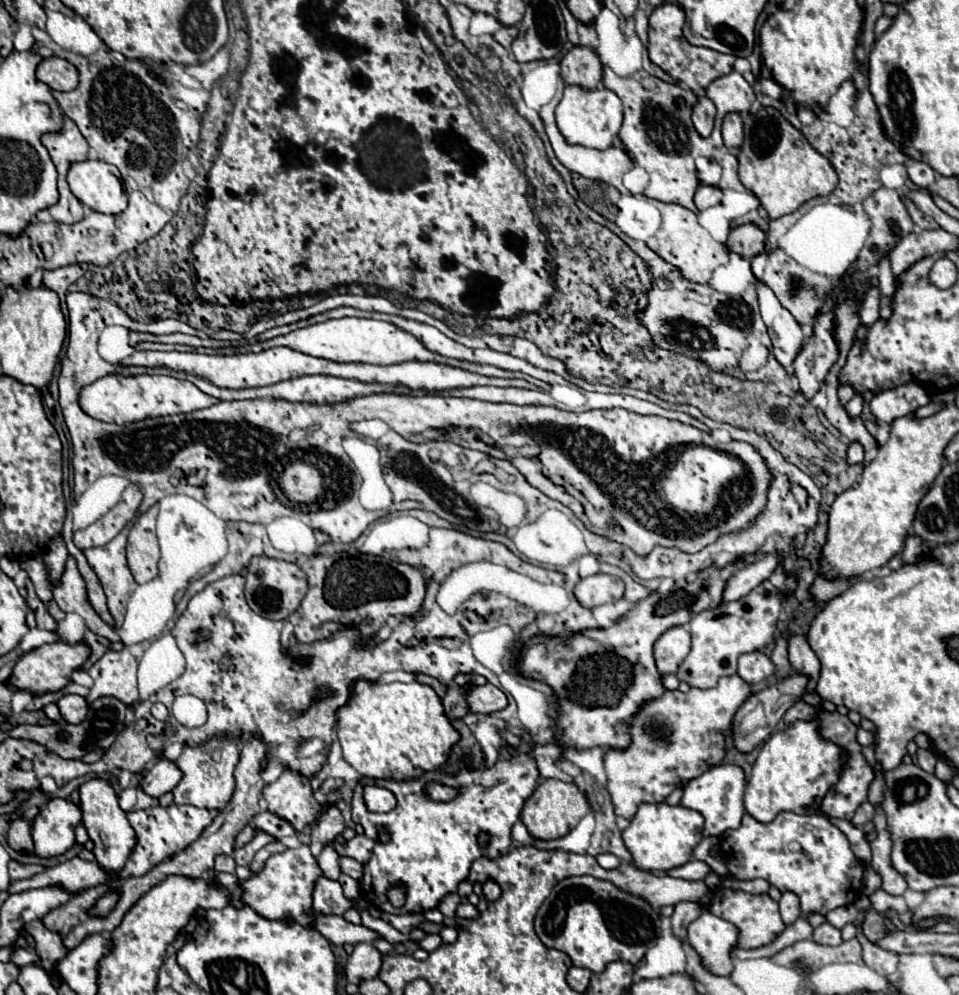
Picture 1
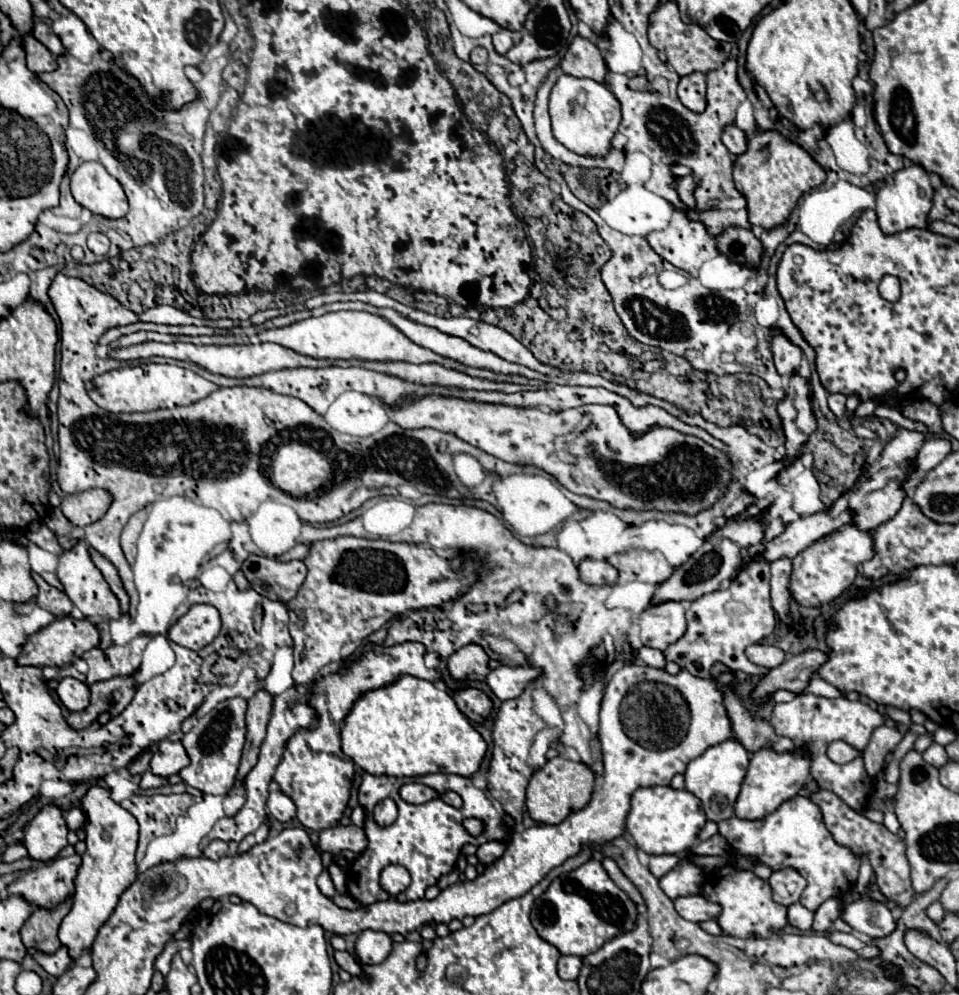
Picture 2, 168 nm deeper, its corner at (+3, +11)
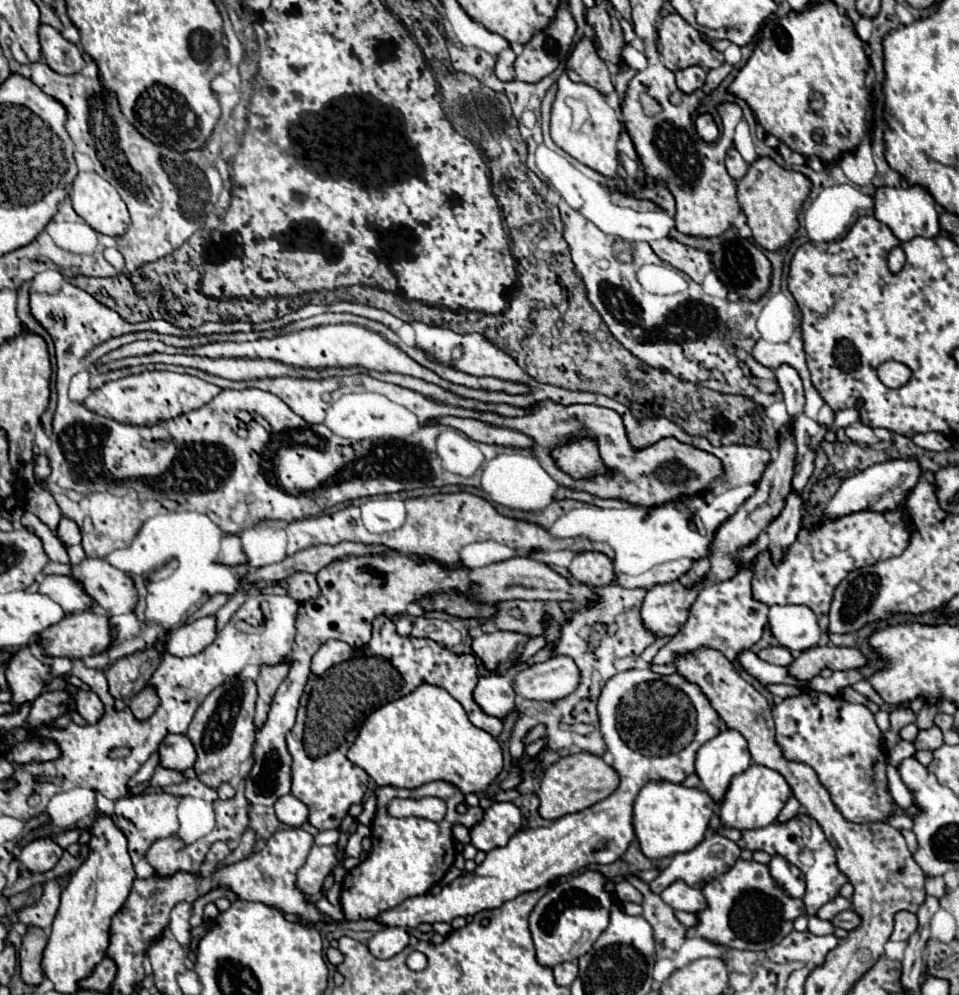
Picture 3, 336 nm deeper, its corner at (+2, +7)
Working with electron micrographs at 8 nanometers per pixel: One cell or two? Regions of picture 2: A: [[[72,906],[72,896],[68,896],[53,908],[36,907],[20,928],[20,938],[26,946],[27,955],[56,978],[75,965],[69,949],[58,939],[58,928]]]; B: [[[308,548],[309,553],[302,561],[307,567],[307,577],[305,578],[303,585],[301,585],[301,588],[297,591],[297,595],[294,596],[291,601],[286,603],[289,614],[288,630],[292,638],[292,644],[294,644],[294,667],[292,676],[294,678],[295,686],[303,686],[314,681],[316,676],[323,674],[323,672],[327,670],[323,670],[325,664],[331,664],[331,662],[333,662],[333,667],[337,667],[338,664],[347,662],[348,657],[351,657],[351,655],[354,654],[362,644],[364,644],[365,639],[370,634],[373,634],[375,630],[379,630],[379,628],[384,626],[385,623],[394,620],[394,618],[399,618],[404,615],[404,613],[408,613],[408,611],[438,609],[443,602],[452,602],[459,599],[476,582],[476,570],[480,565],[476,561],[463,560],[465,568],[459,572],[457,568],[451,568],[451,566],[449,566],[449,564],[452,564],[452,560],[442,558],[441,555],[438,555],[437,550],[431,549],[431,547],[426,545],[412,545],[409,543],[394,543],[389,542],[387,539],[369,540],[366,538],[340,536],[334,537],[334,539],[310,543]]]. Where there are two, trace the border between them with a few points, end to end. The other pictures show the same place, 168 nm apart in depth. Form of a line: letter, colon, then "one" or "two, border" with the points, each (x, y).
A: two, border (61, 947), (51, 953), (31, 946), (26, 949)
B: one

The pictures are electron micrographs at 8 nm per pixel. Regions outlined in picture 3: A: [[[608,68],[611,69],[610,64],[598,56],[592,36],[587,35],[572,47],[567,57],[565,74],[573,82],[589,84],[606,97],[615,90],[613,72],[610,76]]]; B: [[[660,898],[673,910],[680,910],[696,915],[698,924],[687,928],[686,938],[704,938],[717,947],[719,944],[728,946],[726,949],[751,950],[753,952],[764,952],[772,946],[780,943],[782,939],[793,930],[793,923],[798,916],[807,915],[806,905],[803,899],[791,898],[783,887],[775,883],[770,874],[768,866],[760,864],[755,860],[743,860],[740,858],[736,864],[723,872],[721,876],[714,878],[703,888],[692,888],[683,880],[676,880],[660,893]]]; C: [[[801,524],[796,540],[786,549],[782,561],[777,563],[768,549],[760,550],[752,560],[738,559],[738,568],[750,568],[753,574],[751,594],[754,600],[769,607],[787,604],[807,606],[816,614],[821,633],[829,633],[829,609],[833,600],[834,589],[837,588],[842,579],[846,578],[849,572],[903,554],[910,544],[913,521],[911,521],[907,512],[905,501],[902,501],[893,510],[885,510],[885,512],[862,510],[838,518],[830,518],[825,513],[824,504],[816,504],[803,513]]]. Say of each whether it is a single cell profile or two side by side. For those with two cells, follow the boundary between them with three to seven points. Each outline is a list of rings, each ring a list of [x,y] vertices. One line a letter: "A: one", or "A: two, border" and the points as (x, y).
A: one
B: two, border (701, 889), (701, 894), (706, 904), (695, 914)
C: one

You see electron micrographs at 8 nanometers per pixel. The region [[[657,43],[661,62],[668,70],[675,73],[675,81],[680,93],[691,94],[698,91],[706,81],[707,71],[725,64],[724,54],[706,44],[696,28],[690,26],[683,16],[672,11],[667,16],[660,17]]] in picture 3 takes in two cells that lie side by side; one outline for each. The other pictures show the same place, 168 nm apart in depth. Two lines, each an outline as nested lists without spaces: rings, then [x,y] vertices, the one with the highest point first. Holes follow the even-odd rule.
[[[672,11],[660,17],[657,43],[662,64],[674,73],[690,66],[709,71],[725,64],[724,54],[706,44],[696,28]]]
[[[698,66],[678,70],[675,73],[675,81],[680,93],[691,94],[691,92],[698,91],[706,81],[706,74],[707,71]]]

